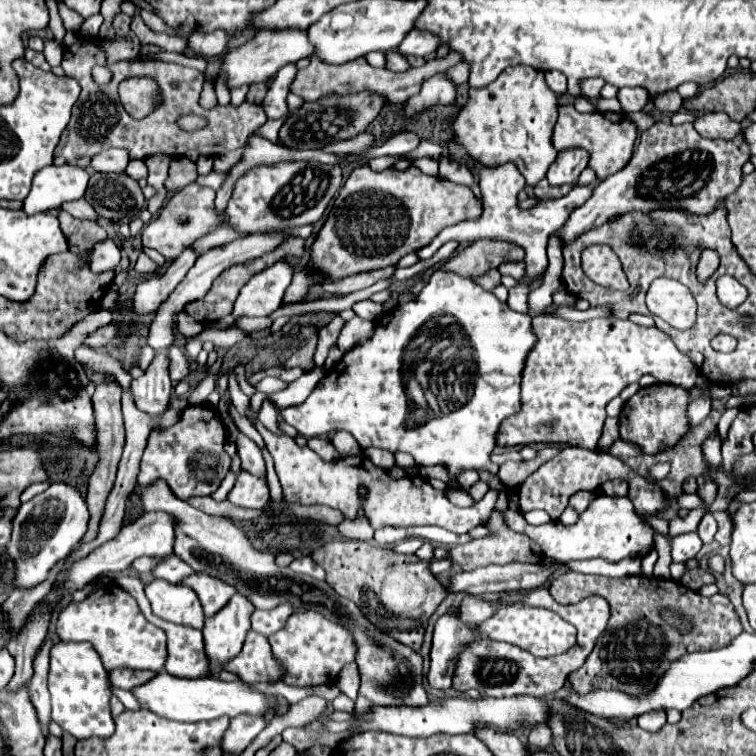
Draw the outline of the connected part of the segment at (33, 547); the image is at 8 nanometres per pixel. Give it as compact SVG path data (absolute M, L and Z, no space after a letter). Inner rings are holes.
M53 482L45 492L21 504L13 520L11 540L7 544L9 556L15 560L17 566L15 586L31 588L43 582L53 564L63 560L79 544L79 540L87 530L87 522L89 522L87 502L83 500L83 492L73 484Z

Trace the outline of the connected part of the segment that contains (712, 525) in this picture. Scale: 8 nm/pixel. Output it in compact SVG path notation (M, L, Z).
M707 512L707 514L703 516L699 528L697 528L697 534L699 534L699 538L703 540L703 544L711 544L715 532L717 532L717 522L715 522L715 518L711 516L711 512Z

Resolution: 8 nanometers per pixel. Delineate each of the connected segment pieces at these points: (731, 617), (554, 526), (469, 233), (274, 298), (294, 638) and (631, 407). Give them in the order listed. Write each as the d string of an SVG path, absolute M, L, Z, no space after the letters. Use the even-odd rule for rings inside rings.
M565 570L557 572L551 578L549 594L559 604L577 604L589 596L603 596L611 606L609 626L599 638L597 648L577 670L577 676L573 676L571 672L571 676L567 678L577 694L589 694L595 690L619 690L631 696L649 694L651 690L655 690L659 678L665 674L671 662L689 652L723 648L743 632L741 622L725 596L715 594L711 598L705 598L673 580L645 576L609 578ZM671 608L685 614L693 622L689 634L683 636L681 632L671 632L671 626L663 622L661 610Z
M599 494L589 508L579 516L579 520L565 528L561 522L547 522L541 526L531 526L525 522L523 514L511 506L503 512L507 516L507 524L515 532L527 534L533 542L537 542L545 556L555 560L585 560L585 558L603 558L607 562L619 562L623 558L645 556L653 548L653 528L643 524L633 510L633 504L627 496L607 496Z
M503 164L503 166L495 166L495 168L481 168L479 170L479 188L481 188L481 196L483 196L483 216L479 220L469 220L469 222L459 222L453 226L443 228L433 240L431 244L427 244L425 248L421 248L417 254L421 260L433 256L437 252L437 248L441 248L445 242L449 240L457 240L457 242L475 242L481 238L491 238L491 240L505 240L505 242L513 242L519 244L525 250L525 260L527 260L527 280L521 280L517 288L509 290L509 298L507 304L509 308L513 308L515 312L527 312L527 286L529 282L541 274L547 268L547 240L549 236L559 230L569 214L579 208L579 204L585 204L587 198L591 196L591 190L585 186L575 186L567 196L557 198L557 200L543 200L537 206L533 206L531 210L521 210L519 202L517 202L517 194L523 188L523 176L519 174L519 170L515 168L515 164Z
M287 258L255 274L239 292L233 316L269 316L281 306L283 292L293 280L293 266Z
M317 610L291 614L287 624L279 632L269 636L269 644L275 660L283 666L281 680L289 686L299 688L315 688L323 684L333 686L343 666L355 662L357 654L357 644L351 632L345 626L327 620Z
M653 384L647 388L639 388L639 392L629 398L619 416L621 440L629 444L637 444L643 454L659 454L679 444L689 430L687 420L689 406L689 390L677 384Z

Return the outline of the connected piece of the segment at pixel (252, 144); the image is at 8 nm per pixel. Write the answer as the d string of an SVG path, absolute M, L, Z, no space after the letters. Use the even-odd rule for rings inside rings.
M253 132L247 138L247 146L243 150L241 160L235 166L229 168L223 186L217 190L217 198L215 198L217 210L225 210L227 208L227 200L231 198L231 192L233 192L235 182L243 174L247 174L251 168L257 168L257 166L273 166L277 162L325 160L325 156L329 156L329 154L323 154L319 150L287 150L285 146L281 146L277 142L271 142L271 140L263 138L261 134Z

